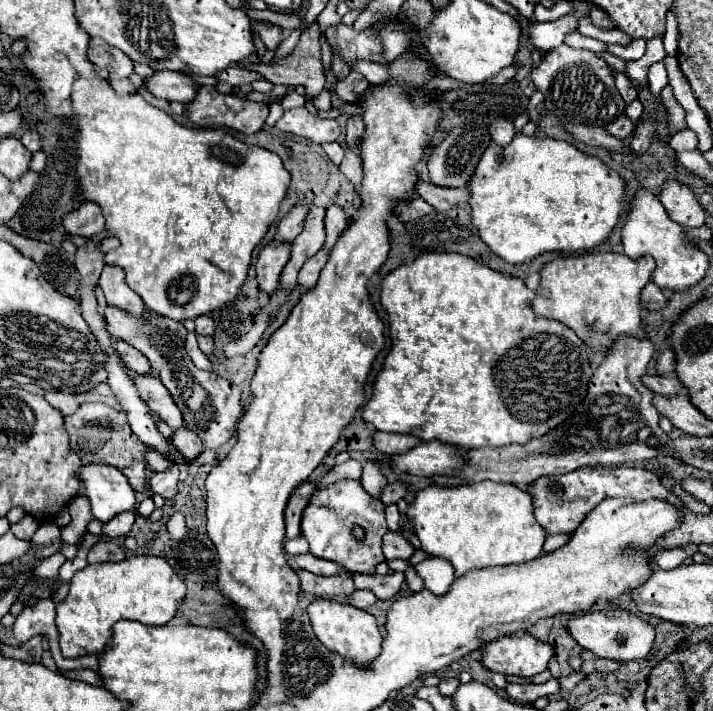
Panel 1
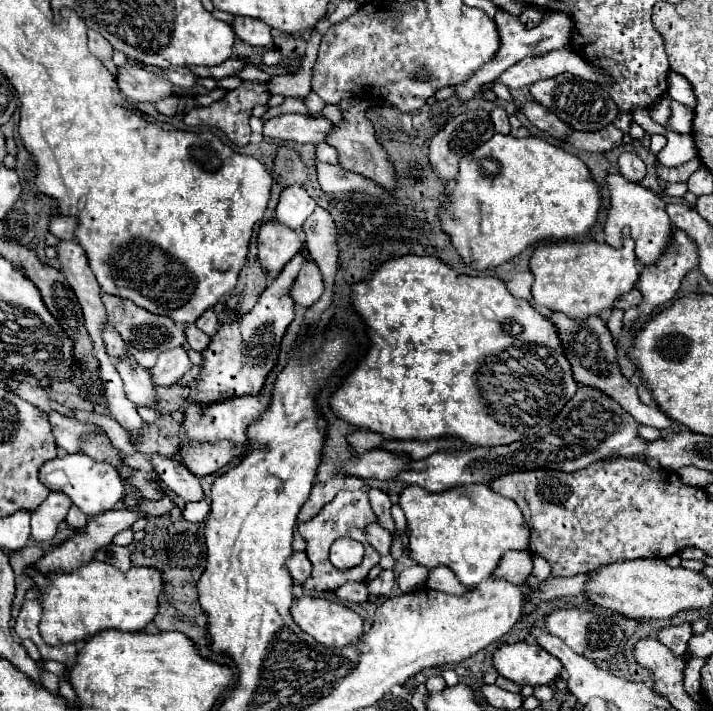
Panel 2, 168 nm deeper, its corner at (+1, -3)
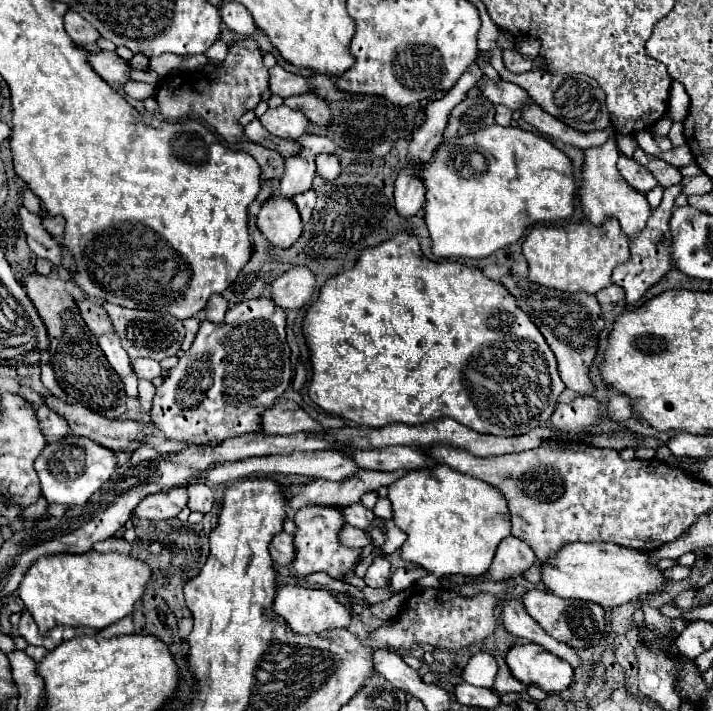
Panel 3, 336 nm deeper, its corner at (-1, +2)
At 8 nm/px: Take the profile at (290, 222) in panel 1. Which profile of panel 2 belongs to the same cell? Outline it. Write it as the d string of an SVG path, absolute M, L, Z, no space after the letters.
M289 185L281 191L279 205L277 205L277 221L285 223L287 227L301 231L305 219L313 213L317 207L315 201L311 201L309 193L303 185Z

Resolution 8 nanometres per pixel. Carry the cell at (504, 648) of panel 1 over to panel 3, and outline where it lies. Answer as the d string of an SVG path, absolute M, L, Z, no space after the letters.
M515 644L507 652L511 674L525 686L533 684L545 692L561 692L573 680L573 668L539 644Z

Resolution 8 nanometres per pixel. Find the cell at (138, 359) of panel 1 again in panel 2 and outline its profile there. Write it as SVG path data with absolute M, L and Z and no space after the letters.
M105 327L103 329L103 341L105 341L105 351L111 359L121 359L125 357L125 343L121 339L121 335L117 335L117 331L113 327Z

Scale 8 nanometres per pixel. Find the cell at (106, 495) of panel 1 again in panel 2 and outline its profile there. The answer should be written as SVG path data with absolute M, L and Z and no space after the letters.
M73 453L73 455L59 455L57 459L49 459L39 469L39 481L49 489L63 493L71 499L73 505L77 505L85 515L101 515L105 511L111 511L125 495L123 479L119 471L103 461L93 461L85 453Z

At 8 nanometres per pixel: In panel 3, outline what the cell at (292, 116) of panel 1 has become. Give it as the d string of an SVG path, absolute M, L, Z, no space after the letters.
M285 104L279 108L269 108L263 116L261 116L261 124L279 138L291 138L297 140L299 136L307 134L311 128L311 122L307 120L307 116L299 110L291 110Z

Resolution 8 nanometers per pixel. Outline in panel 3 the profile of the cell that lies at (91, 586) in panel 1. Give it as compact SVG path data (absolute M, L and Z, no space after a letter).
M89 550L85 554L39 558L25 572L17 592L25 602L25 608L35 618L41 634L55 626L103 630L133 614L133 606L143 596L149 580L151 568L145 562L125 554L101 554Z

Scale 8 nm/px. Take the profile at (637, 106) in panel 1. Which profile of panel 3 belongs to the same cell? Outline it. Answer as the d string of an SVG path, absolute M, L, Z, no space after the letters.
M641 148L635 150L633 160L639 162L639 164L643 164L643 166L647 166L647 170L653 172L653 176L657 178L657 182L659 182L663 188L673 186L673 184L679 184L681 178L683 178L677 166L673 166L673 164L669 164L669 162L657 158L657 156L651 156L651 154L643 152Z

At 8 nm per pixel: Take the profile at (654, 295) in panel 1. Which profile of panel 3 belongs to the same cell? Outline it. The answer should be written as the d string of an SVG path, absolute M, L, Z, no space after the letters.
M611 284L611 286L607 286L605 290L597 292L595 296L597 296L597 300L599 300L601 304L615 304L615 302L621 302L621 300L625 298L625 292L623 292L621 286Z

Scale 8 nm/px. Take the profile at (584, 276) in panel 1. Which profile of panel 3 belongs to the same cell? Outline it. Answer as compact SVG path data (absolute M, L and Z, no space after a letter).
M607 220L601 226L593 224L563 224L535 226L523 244L523 256L529 262L529 280L553 290L597 294L611 284L615 266L627 262L629 240L621 232L619 222Z

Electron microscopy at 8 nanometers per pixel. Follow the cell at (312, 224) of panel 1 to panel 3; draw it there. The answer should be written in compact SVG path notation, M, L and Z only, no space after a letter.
M271 296L241 302L227 310L221 326L207 320L201 324L193 346L157 388L151 422L169 440L199 444L219 444L239 434L257 432L259 414L291 382L289 356L285 310L279 310Z

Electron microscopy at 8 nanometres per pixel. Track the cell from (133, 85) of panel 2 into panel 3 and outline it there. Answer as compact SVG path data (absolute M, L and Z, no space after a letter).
M97 52L89 56L89 62L93 66L93 70L105 80L109 82L113 88L123 88L131 78L131 64L129 60L121 58L117 52Z

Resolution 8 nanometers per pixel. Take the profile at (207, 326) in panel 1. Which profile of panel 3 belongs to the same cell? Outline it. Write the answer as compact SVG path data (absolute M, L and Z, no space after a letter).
M215 294L209 298L203 314L205 314L205 320L211 320L215 324L221 324L223 318L225 318L225 312L227 312L227 300L221 296L221 294Z

